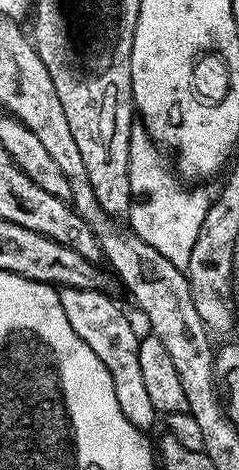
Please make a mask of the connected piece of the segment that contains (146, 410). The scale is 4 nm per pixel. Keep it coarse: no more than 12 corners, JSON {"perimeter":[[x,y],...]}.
{"perimeter":[[64,287],[60,305],[104,361],[120,409],[146,433],[156,412],[139,332],[106,291]]}

